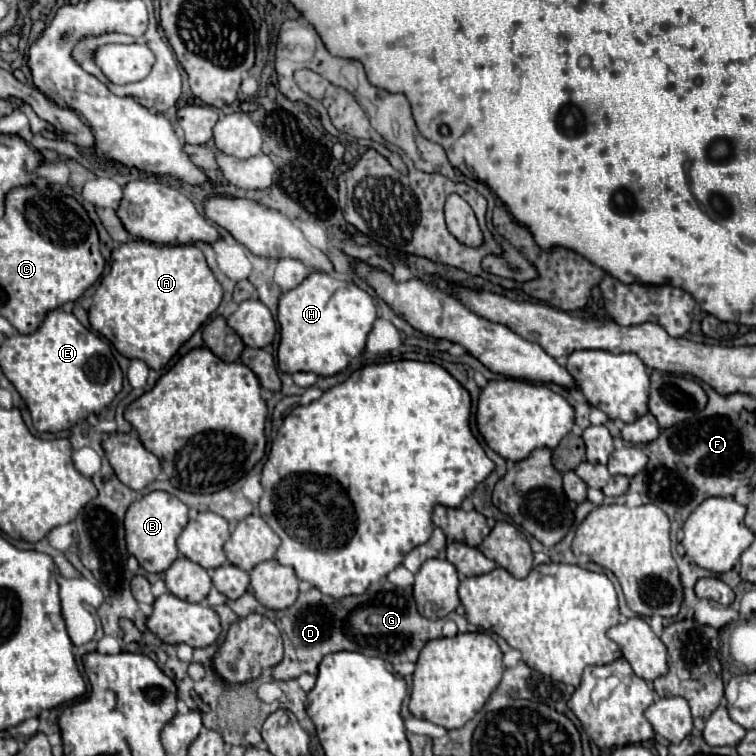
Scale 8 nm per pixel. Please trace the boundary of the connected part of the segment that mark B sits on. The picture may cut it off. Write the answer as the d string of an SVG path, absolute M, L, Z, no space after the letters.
M150 492L128 506L124 516L126 548L146 572L164 572L176 558L176 538L188 524L188 506L168 492Z

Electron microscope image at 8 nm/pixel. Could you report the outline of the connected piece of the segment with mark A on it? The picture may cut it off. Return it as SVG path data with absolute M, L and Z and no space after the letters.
M130 240L112 250L110 272L100 280L90 308L90 326L108 338L126 358L144 360L150 368L162 370L178 348L206 322L220 306L222 286L206 264L204 254L194 244L152 244L146 240Z

